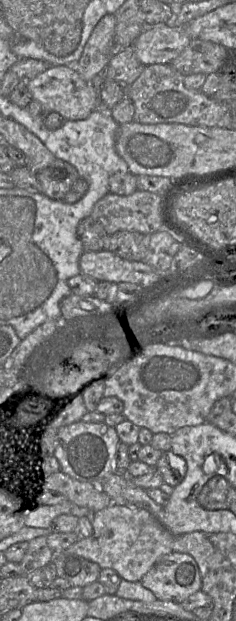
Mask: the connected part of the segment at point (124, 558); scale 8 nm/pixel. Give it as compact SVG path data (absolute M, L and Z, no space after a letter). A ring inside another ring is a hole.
M110 505L91 513L90 522L92 535L77 540L61 554L84 558L101 569L113 569L128 582L140 582L160 557L173 552L173 535L144 509Z

